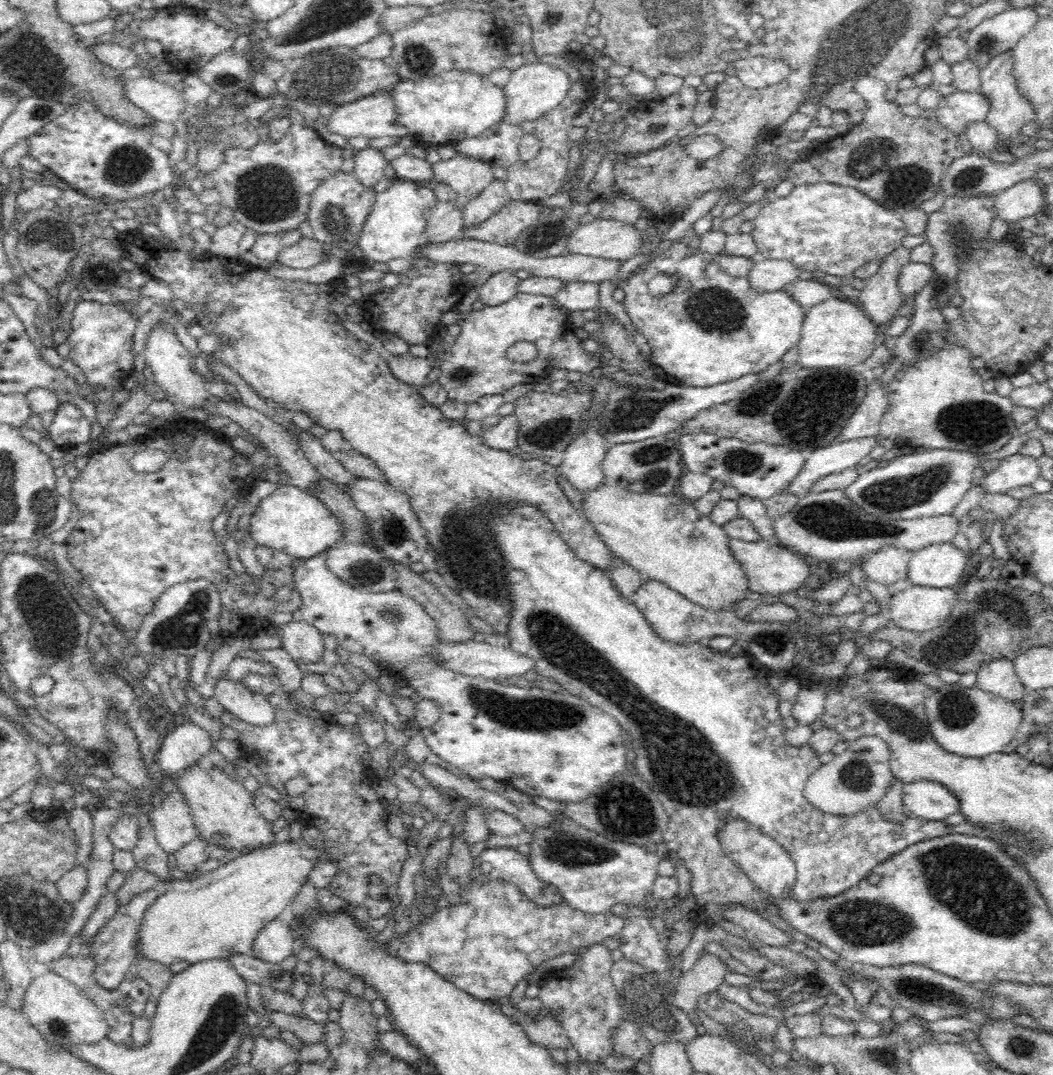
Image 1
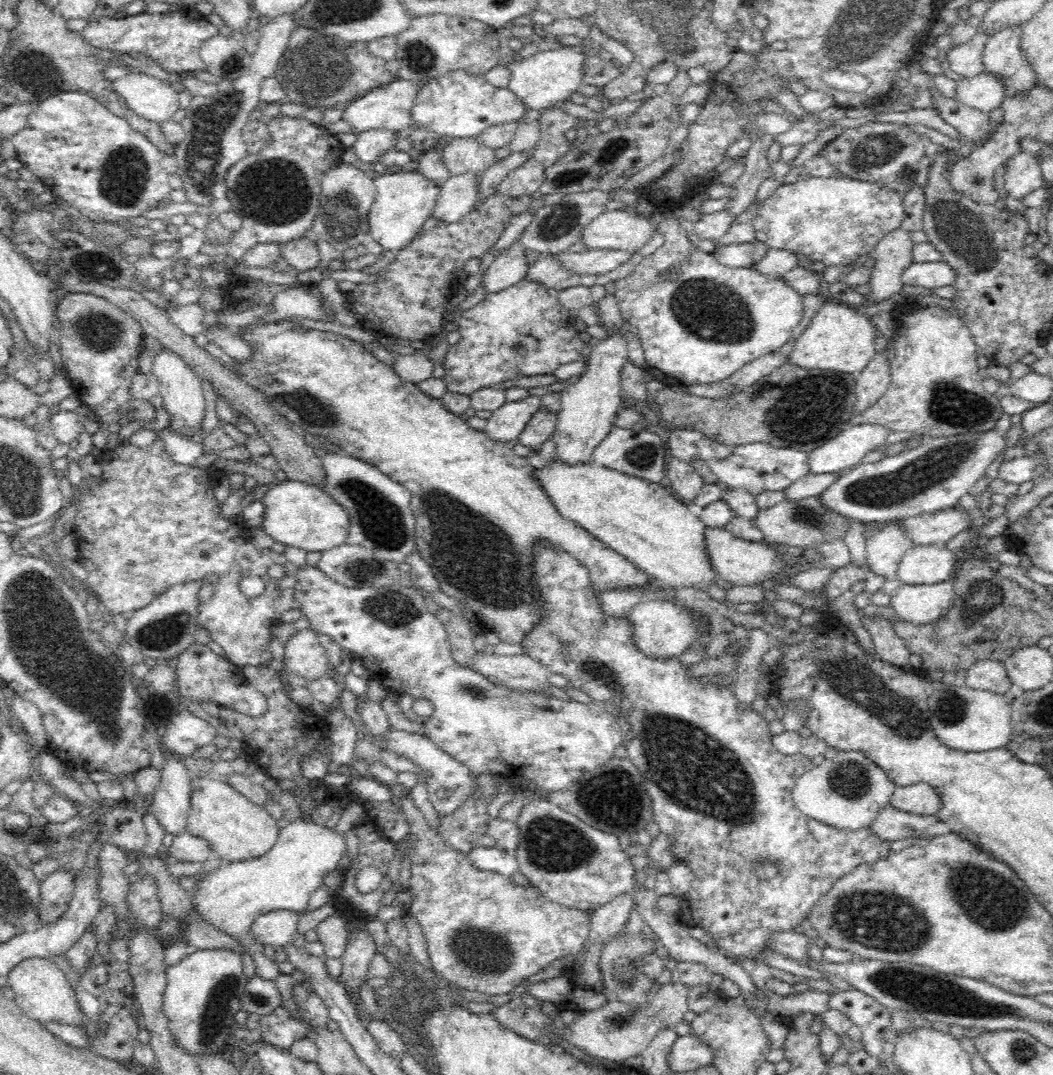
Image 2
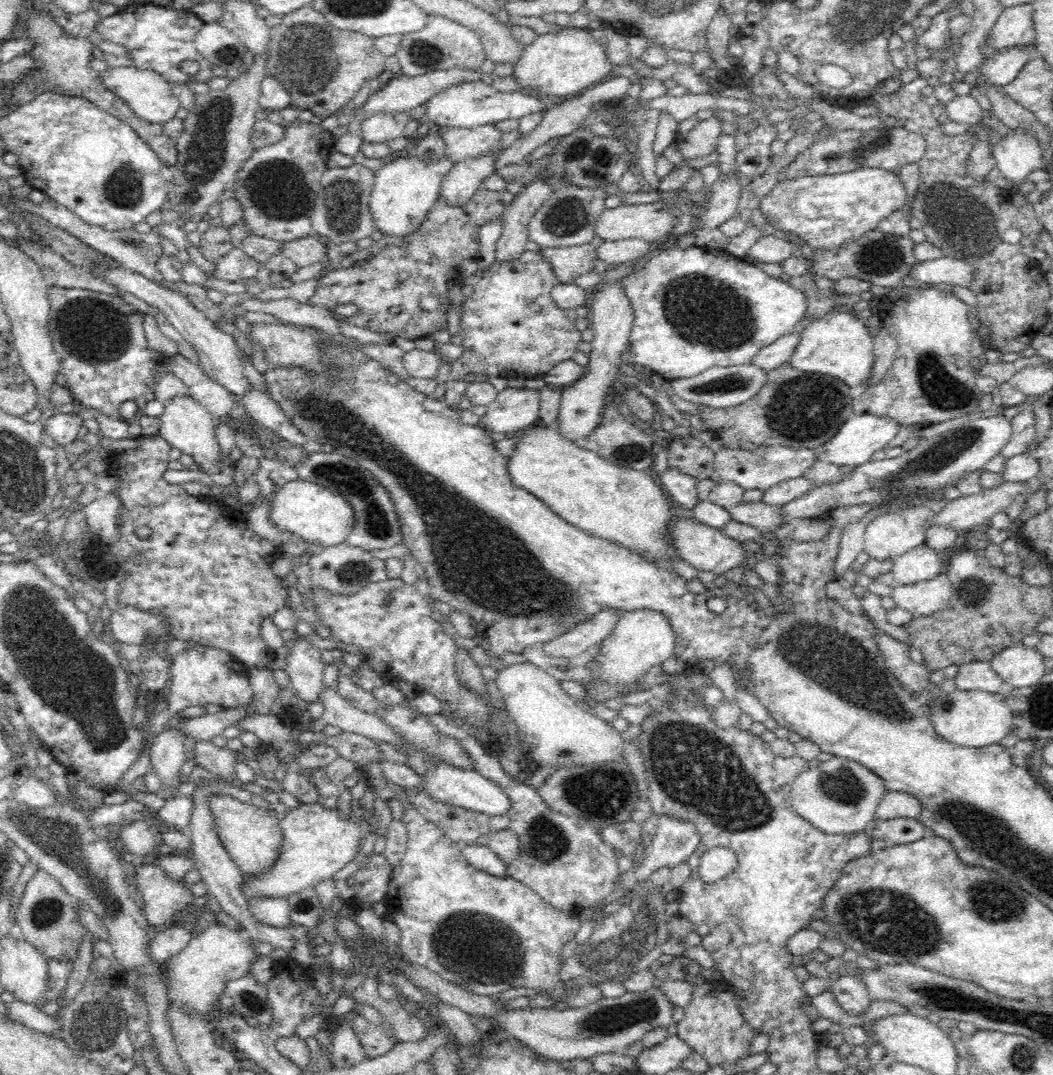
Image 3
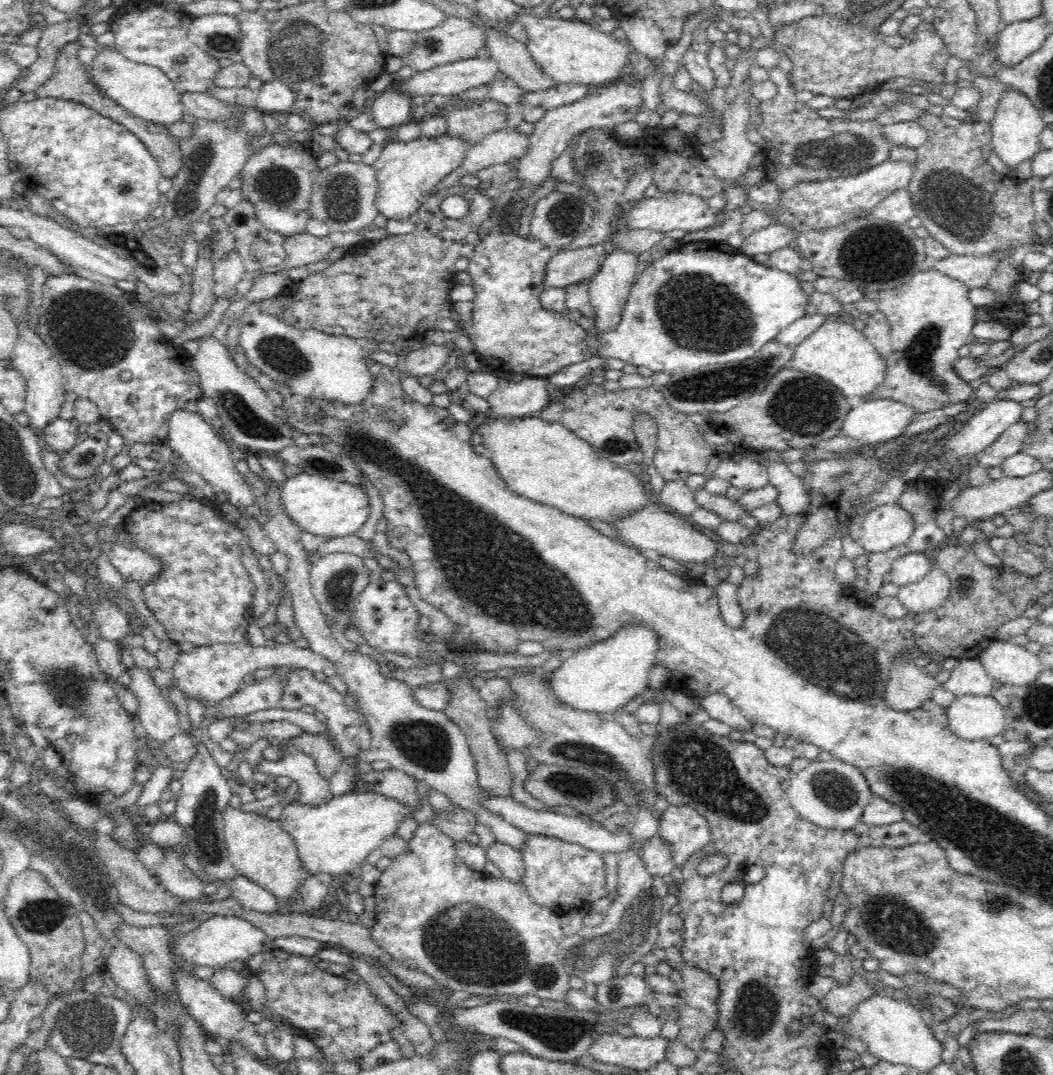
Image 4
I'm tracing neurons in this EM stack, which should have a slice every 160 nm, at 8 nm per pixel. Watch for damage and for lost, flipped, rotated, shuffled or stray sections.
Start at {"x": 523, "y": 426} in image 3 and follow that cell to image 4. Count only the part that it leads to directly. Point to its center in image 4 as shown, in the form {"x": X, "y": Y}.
{"x": 530, "y": 398}

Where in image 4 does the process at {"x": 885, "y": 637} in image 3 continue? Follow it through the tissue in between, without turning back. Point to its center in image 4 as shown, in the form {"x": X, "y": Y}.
{"x": 910, "y": 685}

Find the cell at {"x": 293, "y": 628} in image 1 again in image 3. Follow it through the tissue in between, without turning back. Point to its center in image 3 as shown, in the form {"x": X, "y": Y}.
{"x": 305, "y": 664}

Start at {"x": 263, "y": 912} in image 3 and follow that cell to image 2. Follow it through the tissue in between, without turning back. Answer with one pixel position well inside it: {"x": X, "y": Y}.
{"x": 275, "y": 930}

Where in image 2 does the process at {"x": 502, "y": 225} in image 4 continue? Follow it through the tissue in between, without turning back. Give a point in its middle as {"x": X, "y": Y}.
{"x": 508, "y": 270}

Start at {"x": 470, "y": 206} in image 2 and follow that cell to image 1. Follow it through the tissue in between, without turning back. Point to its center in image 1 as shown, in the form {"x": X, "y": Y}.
{"x": 445, "y": 223}

